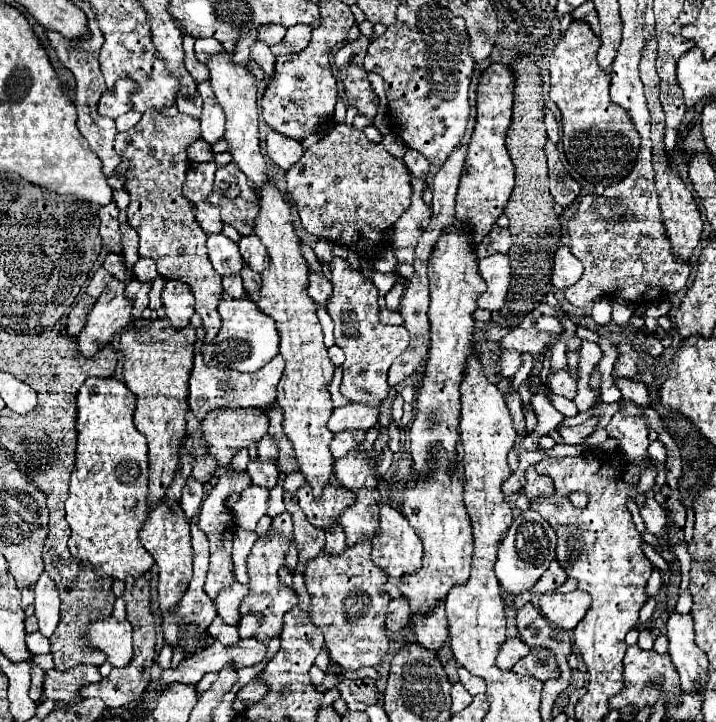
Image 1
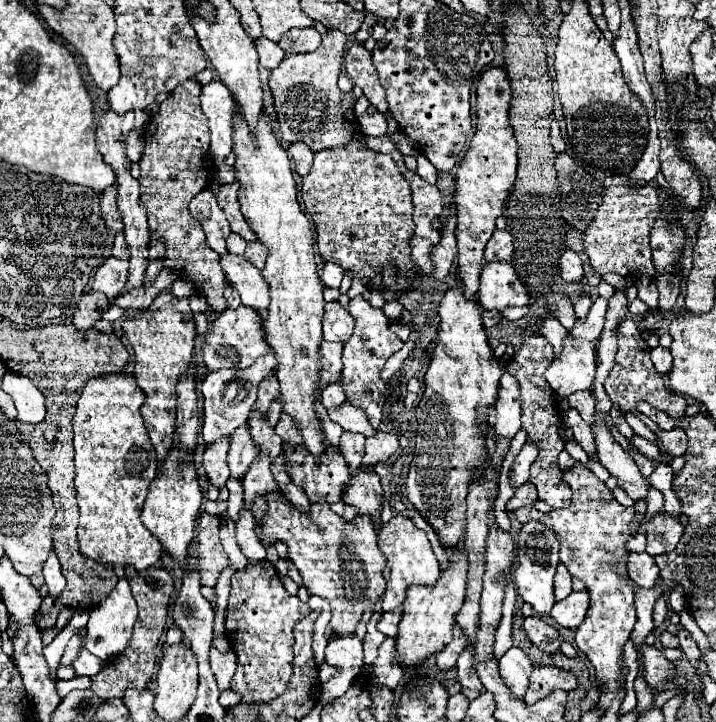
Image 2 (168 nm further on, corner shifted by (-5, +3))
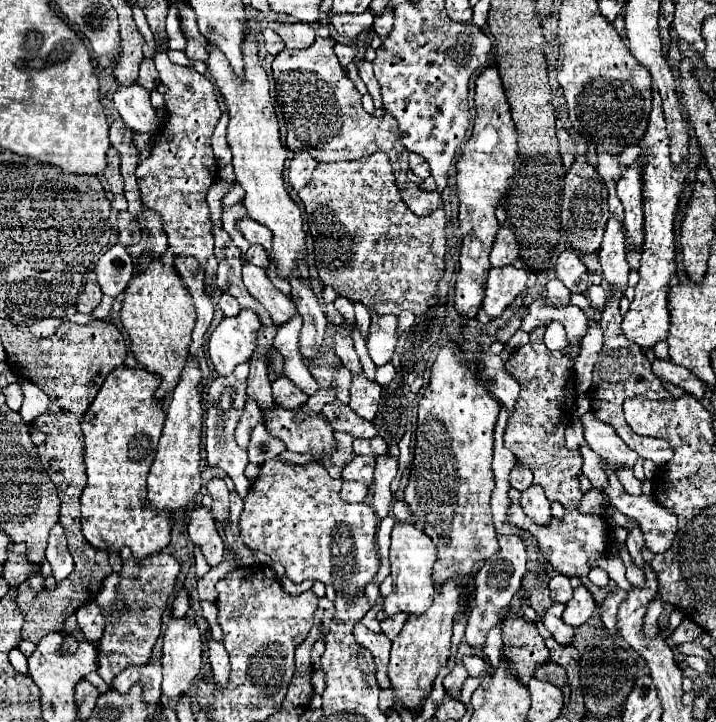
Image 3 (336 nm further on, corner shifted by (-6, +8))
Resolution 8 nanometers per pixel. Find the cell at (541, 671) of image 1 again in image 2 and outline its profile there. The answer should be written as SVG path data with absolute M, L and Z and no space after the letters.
M536 667L530 675L530 687L524 695L526 705L534 705L552 691L572 691L576 687L576 677L570 671L558 667Z

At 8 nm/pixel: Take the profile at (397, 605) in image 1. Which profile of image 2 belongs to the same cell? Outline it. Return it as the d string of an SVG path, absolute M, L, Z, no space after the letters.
M398 609L398 611L388 611L388 613L384 613L382 619L380 619L380 623L378 623L378 631L384 633L386 637L396 637L400 617L402 617L400 609Z

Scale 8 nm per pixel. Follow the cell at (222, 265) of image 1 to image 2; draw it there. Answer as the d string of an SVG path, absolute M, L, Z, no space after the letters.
M226 253L220 259L220 265L226 273L228 285L232 285L240 293L242 305L266 311L266 305L270 305L270 295L268 295L270 289L266 285L266 279L256 267L250 265L244 257L232 253Z

